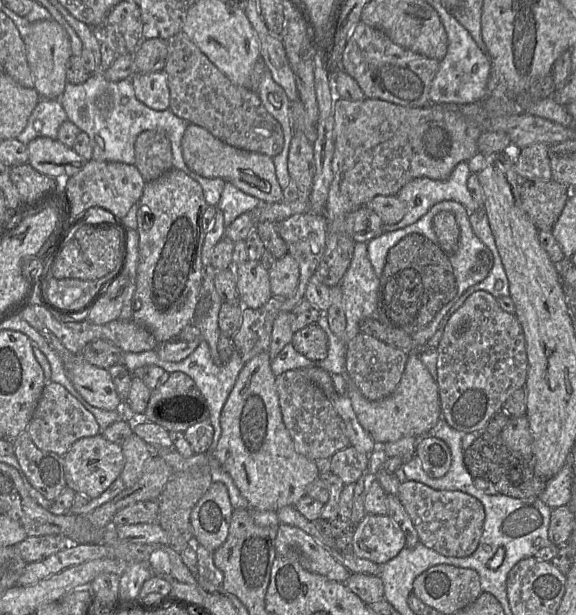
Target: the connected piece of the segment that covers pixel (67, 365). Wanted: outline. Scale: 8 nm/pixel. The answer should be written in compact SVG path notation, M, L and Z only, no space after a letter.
M48 330L38 331L63 362L66 376L79 394L99 409L114 411L123 403L119 398L108 369L88 363L81 354L67 350Z

